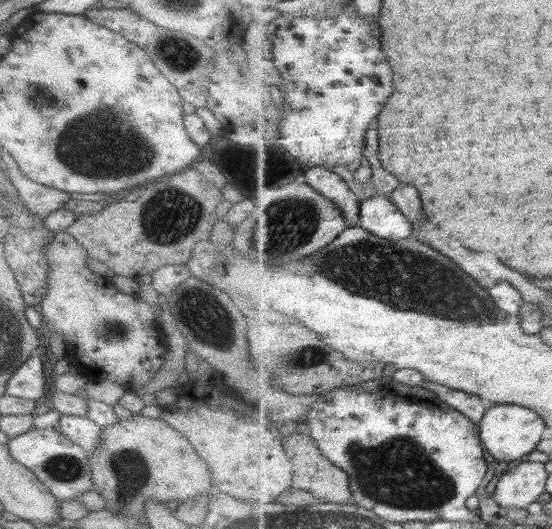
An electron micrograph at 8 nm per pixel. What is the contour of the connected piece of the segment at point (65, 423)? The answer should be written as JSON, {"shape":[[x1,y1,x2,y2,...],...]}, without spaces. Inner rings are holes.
{"shape":[[60,414,55,428,87,454,100,442,100,427,86,417]]}

